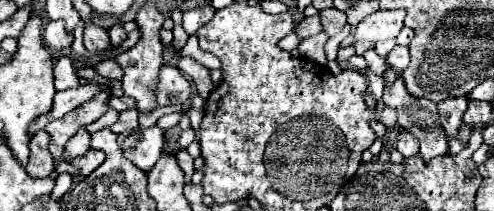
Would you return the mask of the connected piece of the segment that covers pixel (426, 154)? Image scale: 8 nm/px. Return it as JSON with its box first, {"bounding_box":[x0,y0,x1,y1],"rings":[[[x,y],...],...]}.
{"bounding_box":[382,79,448,163],"rings":[[[398,79],[392,87],[386,87],[382,99],[386,105],[398,109],[398,125],[418,137],[420,157],[424,163],[430,163],[430,159],[448,153],[446,133],[432,101],[414,99],[406,91],[402,79]]]}

